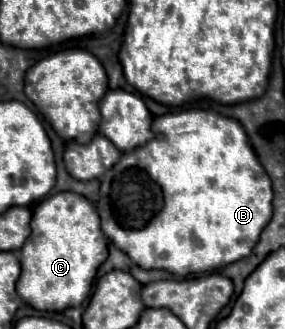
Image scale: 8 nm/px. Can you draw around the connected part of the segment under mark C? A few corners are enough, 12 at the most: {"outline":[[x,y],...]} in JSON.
{"outline":[[54,193],[20,249],[18,295],[78,307],[108,257],[96,207]]}

